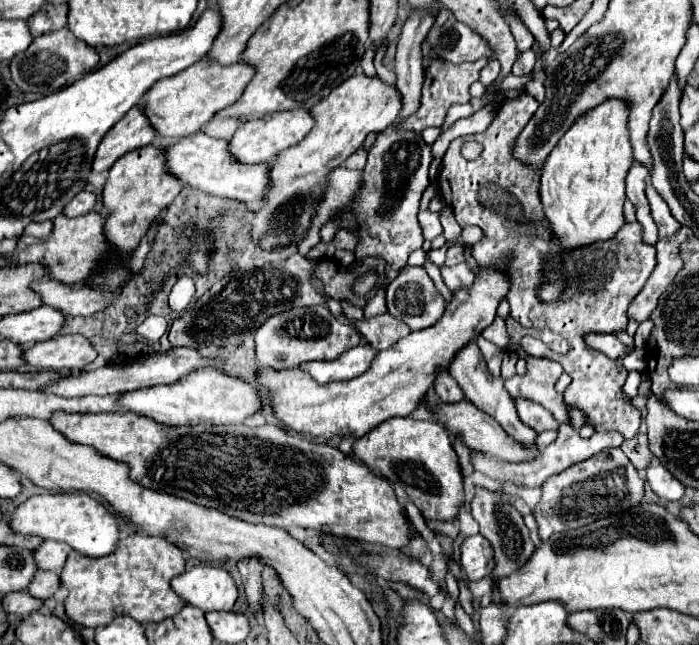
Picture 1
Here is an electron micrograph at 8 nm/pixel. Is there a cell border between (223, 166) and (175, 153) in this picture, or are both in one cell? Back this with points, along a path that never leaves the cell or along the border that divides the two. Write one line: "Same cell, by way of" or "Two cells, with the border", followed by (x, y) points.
Same cell, by way of (207, 164), (192, 160)

